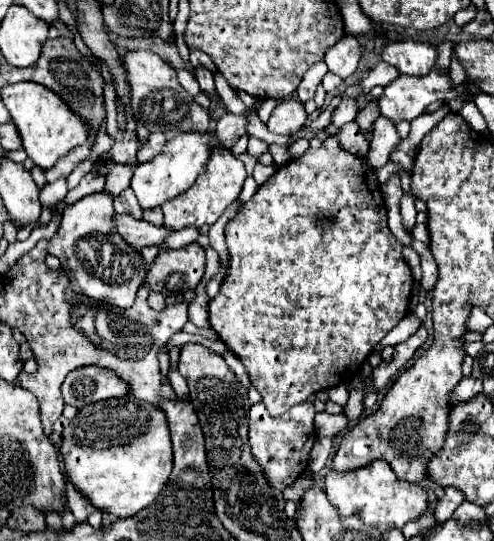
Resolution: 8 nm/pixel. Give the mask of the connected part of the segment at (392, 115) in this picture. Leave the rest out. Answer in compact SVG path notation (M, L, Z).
M431 70L427 76L421 76L421 78L411 78L411 76L401 74L391 84L385 86L383 96L379 98L379 110L381 110L383 116L387 116L389 120L393 120L397 124L399 120L413 120L413 118L421 116L423 110L431 102L461 98L461 96L467 96L467 94L469 94L469 84L467 82L463 82L463 84L459 84L459 86L453 88L449 74L439 74L437 70Z

